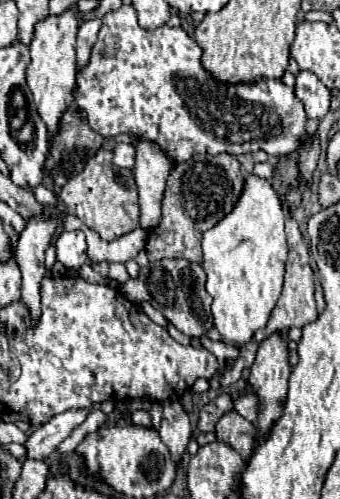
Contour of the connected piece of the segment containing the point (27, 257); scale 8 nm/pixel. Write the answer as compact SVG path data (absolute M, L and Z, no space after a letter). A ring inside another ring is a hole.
M50 213L38 215L36 219L28 219L28 225L20 233L20 241L16 245L16 263L22 273L20 303L28 309L32 325L40 319L40 281L46 275L44 251L48 249L56 229L58 223Z

